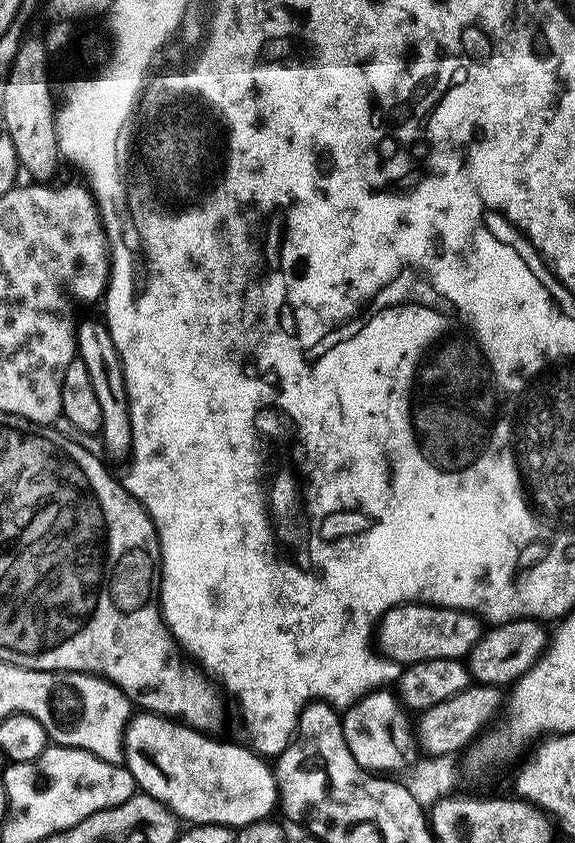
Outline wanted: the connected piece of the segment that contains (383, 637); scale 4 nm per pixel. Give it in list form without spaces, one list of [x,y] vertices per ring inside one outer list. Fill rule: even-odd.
[[[419,602],[398,604],[380,619],[378,648],[390,659],[397,660],[400,666],[426,662],[434,658],[458,660],[467,657],[485,632],[485,625],[475,612],[438,608],[434,604]]]

